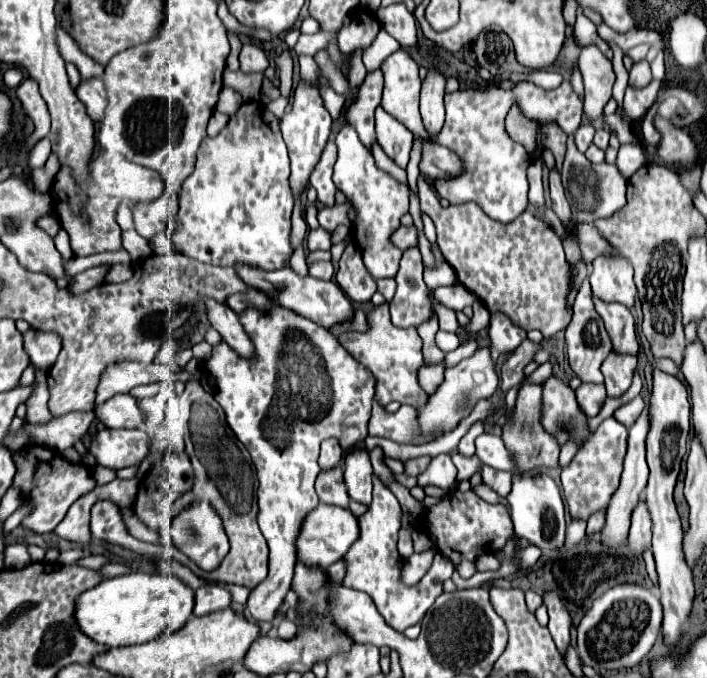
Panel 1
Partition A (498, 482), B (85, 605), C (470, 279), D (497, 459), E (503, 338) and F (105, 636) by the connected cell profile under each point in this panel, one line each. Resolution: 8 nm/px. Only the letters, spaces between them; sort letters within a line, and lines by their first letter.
A
B F
C
D
E

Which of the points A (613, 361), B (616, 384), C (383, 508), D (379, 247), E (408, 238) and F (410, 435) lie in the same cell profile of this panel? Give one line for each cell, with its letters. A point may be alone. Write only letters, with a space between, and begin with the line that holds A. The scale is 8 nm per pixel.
A B
C
D
E
F

